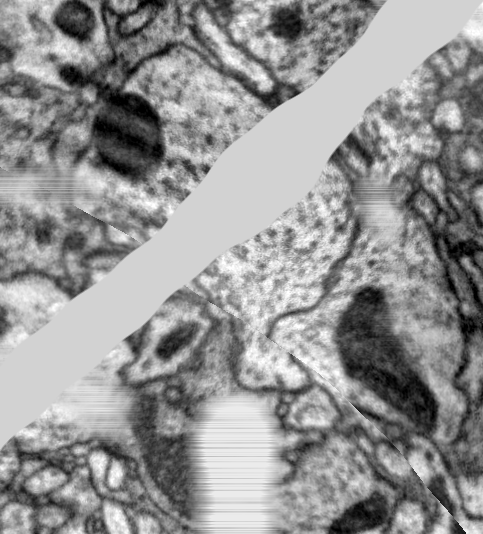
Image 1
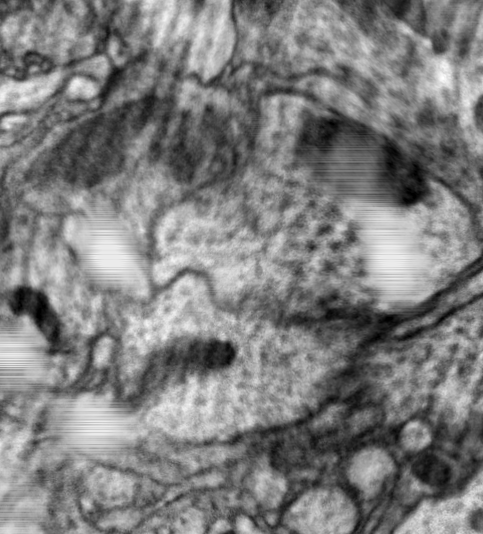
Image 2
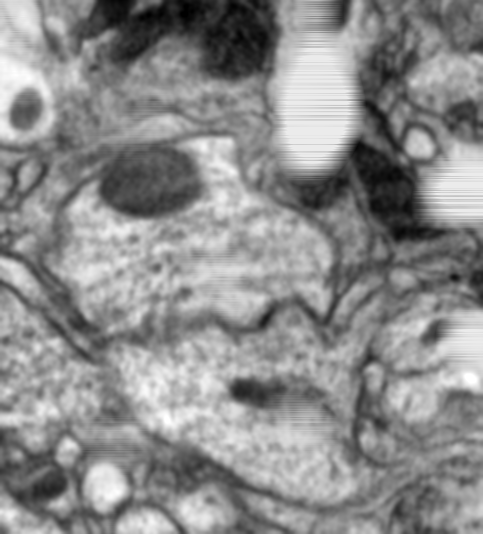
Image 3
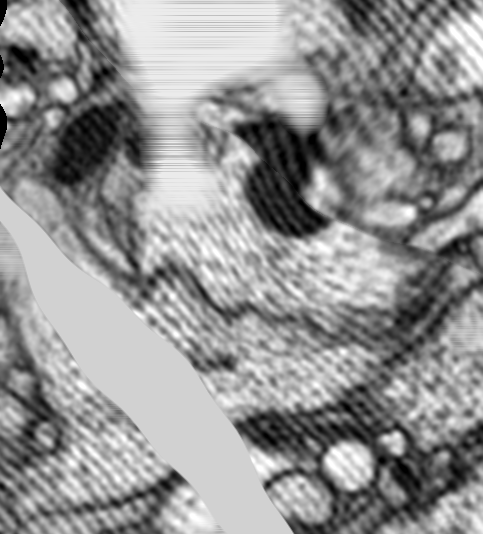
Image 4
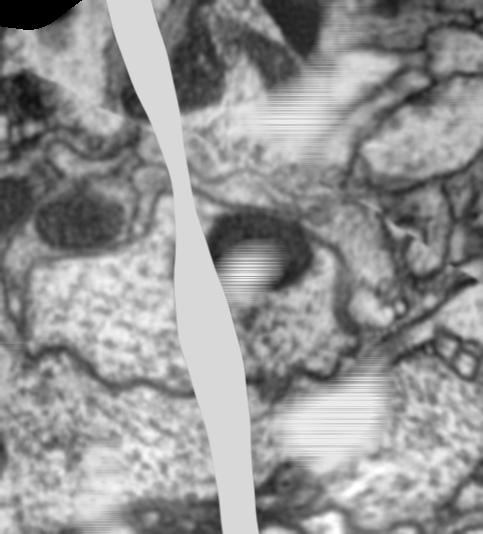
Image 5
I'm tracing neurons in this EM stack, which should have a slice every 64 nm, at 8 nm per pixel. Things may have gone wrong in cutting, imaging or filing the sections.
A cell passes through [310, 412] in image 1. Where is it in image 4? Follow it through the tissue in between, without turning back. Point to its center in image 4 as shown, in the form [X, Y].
[92, 221]

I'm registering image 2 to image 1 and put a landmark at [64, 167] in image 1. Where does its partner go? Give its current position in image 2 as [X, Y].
[306, 83]

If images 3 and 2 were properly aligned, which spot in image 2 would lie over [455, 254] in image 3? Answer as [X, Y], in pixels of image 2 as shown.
[26, 187]

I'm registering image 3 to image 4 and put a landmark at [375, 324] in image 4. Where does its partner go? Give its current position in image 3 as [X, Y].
[99, 316]

